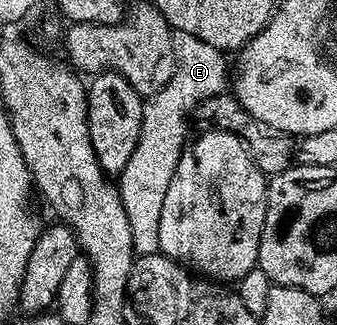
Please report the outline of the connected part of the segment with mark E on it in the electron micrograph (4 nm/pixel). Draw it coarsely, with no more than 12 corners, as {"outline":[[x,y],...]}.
{"outline":[[174,30],[117,177],[135,252],[159,252],[187,121],[229,85],[224,50]]}

